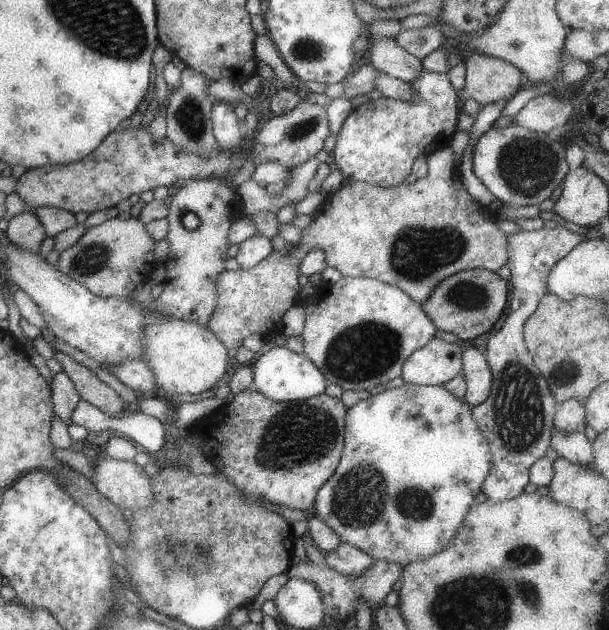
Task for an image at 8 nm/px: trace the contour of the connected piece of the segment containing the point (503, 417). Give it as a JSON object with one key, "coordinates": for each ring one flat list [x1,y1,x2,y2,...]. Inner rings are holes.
{"coordinates":[[557,225,555,228,543,227,533,231,521,229,509,235,507,265,511,272,509,282,512,284,513,291,513,294,509,296,509,308,511,310,507,312,503,327,495,332,487,342,486,355,493,373,492,394,484,403,472,407,472,412,479,422,485,437,490,441,494,453,491,474,484,482,484,493,488,500,504,501,520,495,524,491,523,488,530,481,529,468,539,458,546,455,550,447,554,416,559,407,559,402,557,402,552,389,549,388,548,379,535,363,535,357,529,352,527,342,524,340,524,327,528,322,528,318,535,314,541,299,549,293,548,278,552,268,555,268,561,259,564,259,573,248,583,242,585,236,582,233,585,234,583,229,572,232,561,225]]}

